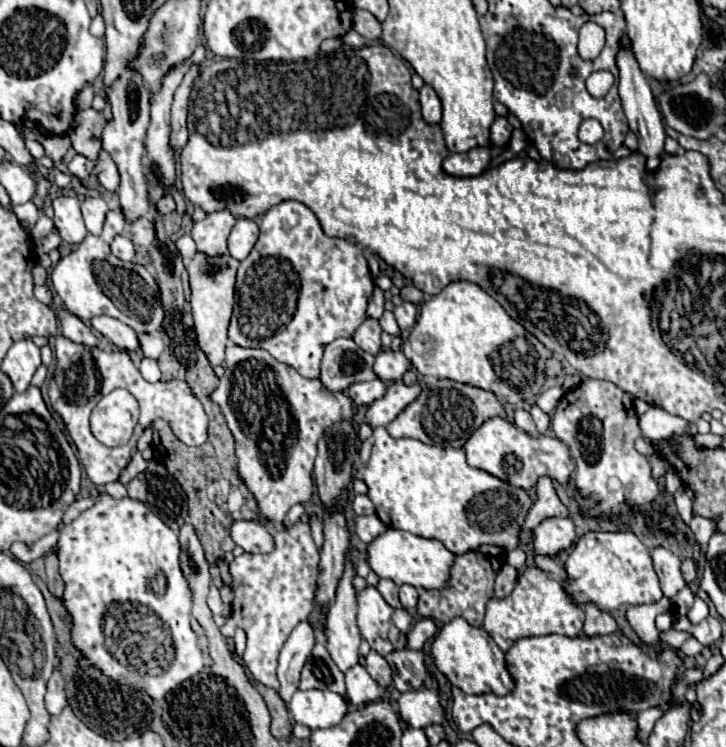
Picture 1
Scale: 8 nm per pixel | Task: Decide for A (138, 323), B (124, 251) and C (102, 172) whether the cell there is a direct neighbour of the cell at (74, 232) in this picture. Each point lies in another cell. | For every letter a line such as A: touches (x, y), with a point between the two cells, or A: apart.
A: touches (82, 241)
B: apart
C: apart

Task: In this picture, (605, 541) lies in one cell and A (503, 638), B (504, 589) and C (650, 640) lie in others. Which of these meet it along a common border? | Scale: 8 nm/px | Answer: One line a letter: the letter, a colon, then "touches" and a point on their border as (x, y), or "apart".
A: touches (569, 597)
B: apart
C: touches (645, 604)

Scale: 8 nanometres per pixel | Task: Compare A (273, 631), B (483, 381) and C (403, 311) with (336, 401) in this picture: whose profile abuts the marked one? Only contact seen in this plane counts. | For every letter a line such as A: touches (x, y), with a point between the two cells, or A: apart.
A: touches (279, 528)
B: apart
C: apart

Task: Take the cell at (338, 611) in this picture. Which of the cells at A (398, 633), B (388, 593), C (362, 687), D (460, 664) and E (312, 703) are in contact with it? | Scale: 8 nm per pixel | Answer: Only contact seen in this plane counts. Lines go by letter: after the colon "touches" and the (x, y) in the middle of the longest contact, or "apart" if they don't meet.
A: touches (356, 614)
B: apart
C: touches (351, 667)
D: apart
E: apart

